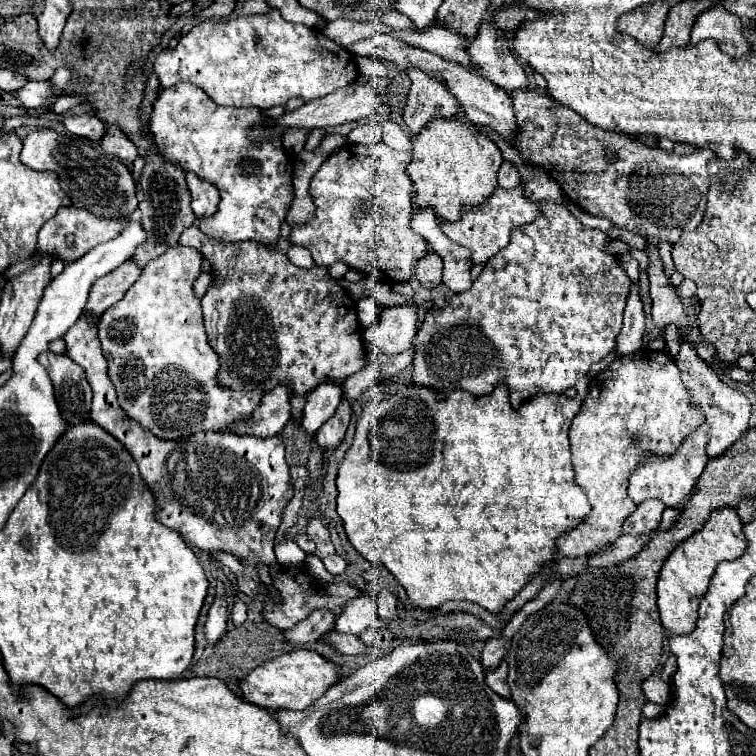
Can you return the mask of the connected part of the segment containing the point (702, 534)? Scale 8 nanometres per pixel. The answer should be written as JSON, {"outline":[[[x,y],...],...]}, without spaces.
{"outline":[[[716,510],[710,512],[710,518],[698,532],[682,540],[672,550],[672,554],[664,560],[658,578],[658,612],[662,626],[668,630],[668,634],[692,632],[696,624],[698,602],[708,588],[716,564],[720,560],[736,560],[736,556],[740,556],[744,548],[746,540],[742,534],[742,520],[738,518],[738,514],[734,510]]]}

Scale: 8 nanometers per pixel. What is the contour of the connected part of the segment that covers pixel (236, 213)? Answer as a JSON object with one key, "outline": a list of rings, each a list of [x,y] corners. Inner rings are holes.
{"outline":[[[180,82],[172,88],[162,88],[158,92],[158,98],[154,102],[154,110],[150,114],[150,134],[152,134],[152,140],[158,148],[158,152],[170,164],[174,164],[186,172],[194,172],[198,178],[210,180],[212,184],[216,184],[220,188],[218,212],[214,216],[202,218],[198,222],[198,228],[214,240],[220,240],[220,242],[254,240],[254,242],[260,242],[268,248],[274,248],[280,240],[280,226],[290,210],[292,200],[294,200],[294,196],[290,194],[292,192],[294,164],[292,164],[292,156],[288,156],[284,146],[282,146],[280,128],[268,126],[266,124],[268,120],[270,120],[270,116],[266,116],[262,108],[218,106],[208,98],[206,92],[202,92],[200,88],[196,88],[188,82]],[[258,124],[264,124],[262,126],[264,132],[272,132],[274,136],[270,136],[268,140],[250,140],[248,134],[256,132]]]}

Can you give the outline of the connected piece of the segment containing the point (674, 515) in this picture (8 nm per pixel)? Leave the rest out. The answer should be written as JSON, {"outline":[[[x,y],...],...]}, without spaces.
{"outline":[[[666,508],[664,514],[662,514],[662,520],[660,520],[660,526],[654,532],[650,532],[650,534],[656,534],[656,532],[672,528],[676,524],[676,520],[680,518],[680,514],[682,514],[682,508]]]}

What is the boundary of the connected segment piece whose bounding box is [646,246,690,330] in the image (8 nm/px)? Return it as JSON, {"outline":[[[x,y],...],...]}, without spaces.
{"outline":[[[648,246],[646,250],[652,258],[652,264],[648,268],[650,276],[650,298],[652,298],[652,318],[658,328],[664,328],[666,324],[676,324],[680,330],[688,328],[690,322],[686,320],[684,306],[680,302],[678,292],[670,286],[670,280],[666,278],[662,270],[662,262],[658,258],[656,246]]]}

